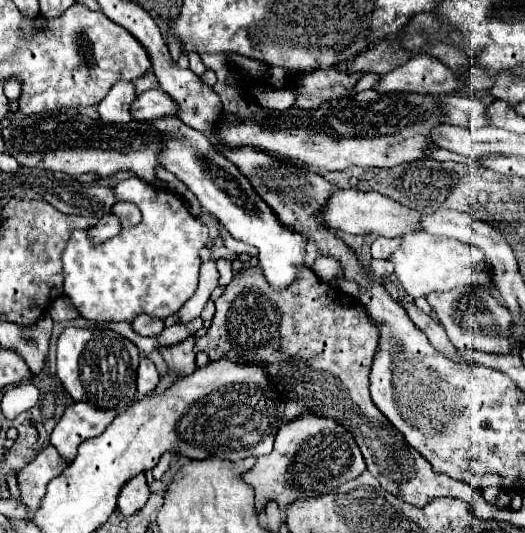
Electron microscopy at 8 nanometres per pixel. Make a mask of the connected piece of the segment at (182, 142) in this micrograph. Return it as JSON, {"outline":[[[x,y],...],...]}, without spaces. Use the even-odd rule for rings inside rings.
{"outline":[[[166,115],[150,121],[164,135],[164,147],[160,149],[160,165],[174,173],[200,201],[200,205],[218,219],[218,223],[238,241],[254,245],[258,249],[260,267],[272,287],[288,287],[300,267],[304,265],[306,239],[286,229],[272,209],[256,195],[248,179],[230,163],[222,153],[212,151],[212,143],[196,129],[184,125],[176,115]]]}

